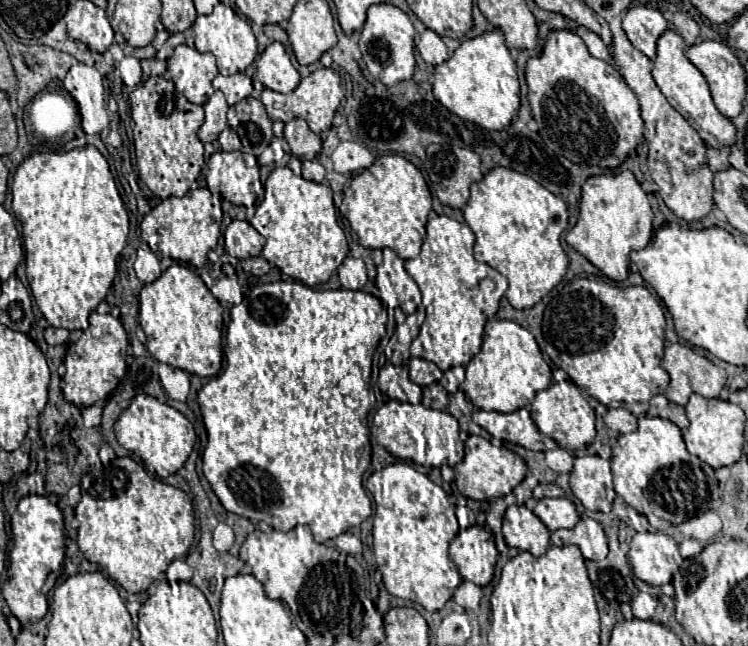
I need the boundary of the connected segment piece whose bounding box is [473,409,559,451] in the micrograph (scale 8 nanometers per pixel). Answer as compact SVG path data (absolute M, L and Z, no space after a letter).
M519 409L513 413L497 413L497 411L473 411L473 421L491 433L491 437L507 443L521 445L531 451L549 451L557 449L559 445L541 435L527 409Z

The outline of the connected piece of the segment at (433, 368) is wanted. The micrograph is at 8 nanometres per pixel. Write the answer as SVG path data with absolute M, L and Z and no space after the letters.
M411 359L411 361L409 361L409 377L411 377L413 383L417 383L417 385L421 385L421 387L427 387L427 385L431 385L431 383L437 383L437 381L443 377L443 373L441 373L441 369L439 369L435 363L431 363L431 361Z

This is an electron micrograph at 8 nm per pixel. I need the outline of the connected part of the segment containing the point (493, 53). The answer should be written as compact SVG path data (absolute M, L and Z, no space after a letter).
M495 29L475 39L463 41L451 59L435 67L433 95L451 113L487 131L501 131L509 127L513 115L519 111L521 99L519 99L517 67L509 55L509 49L505 47L503 33Z

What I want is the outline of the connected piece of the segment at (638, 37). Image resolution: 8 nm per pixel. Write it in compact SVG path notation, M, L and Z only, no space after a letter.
M631 7L623 17L623 31L635 49L655 61L655 43L669 27L665 17L653 7Z

